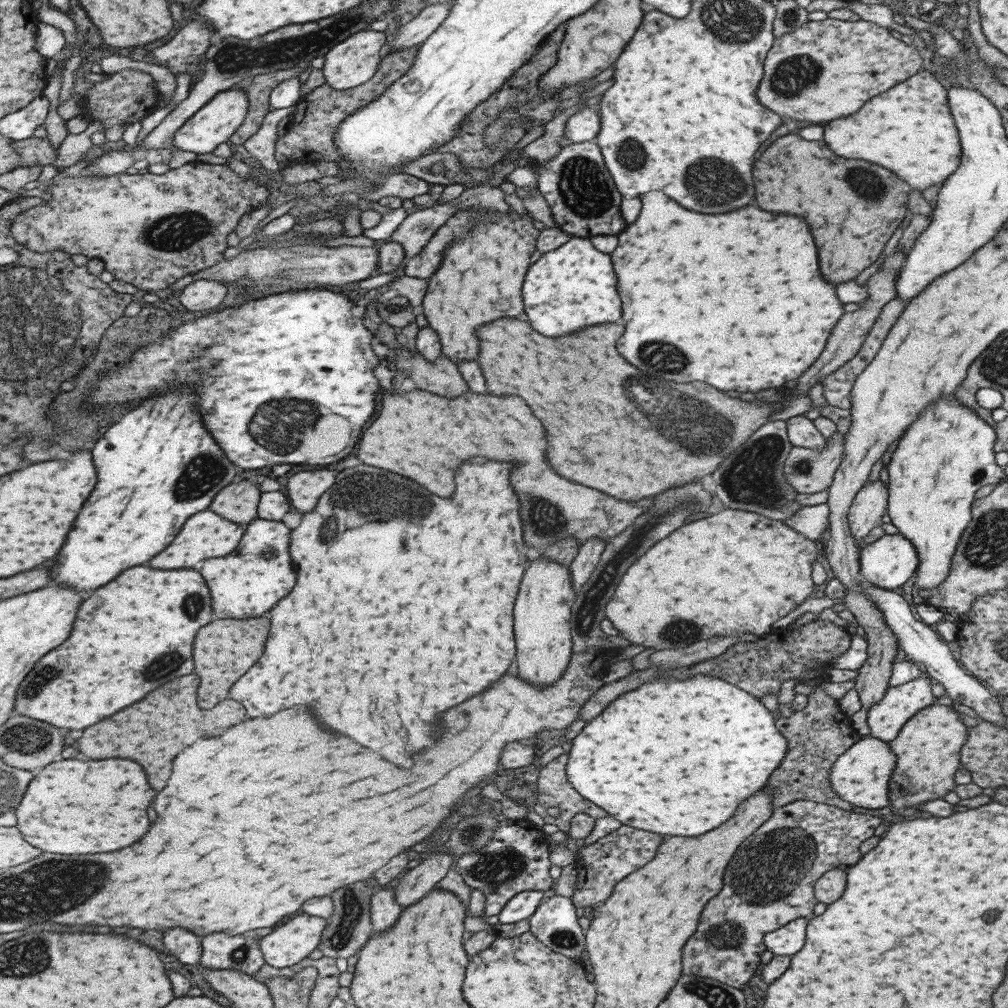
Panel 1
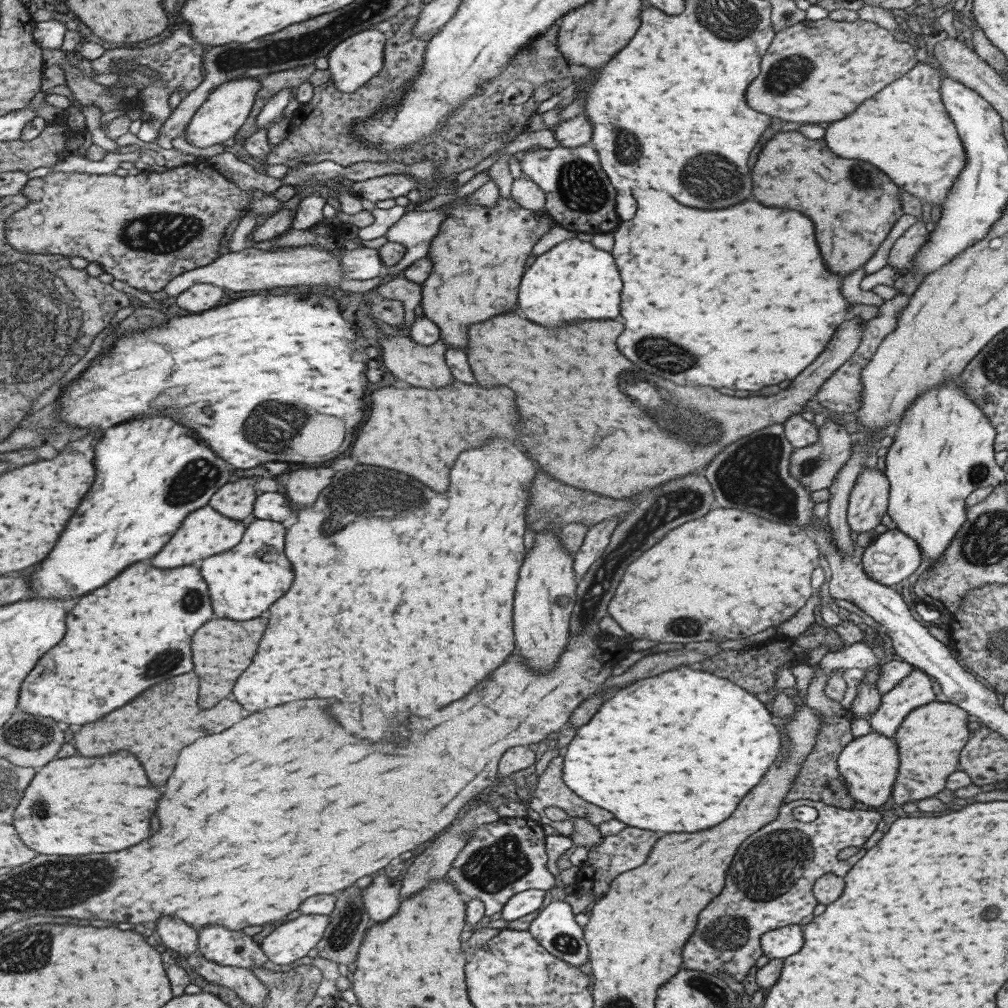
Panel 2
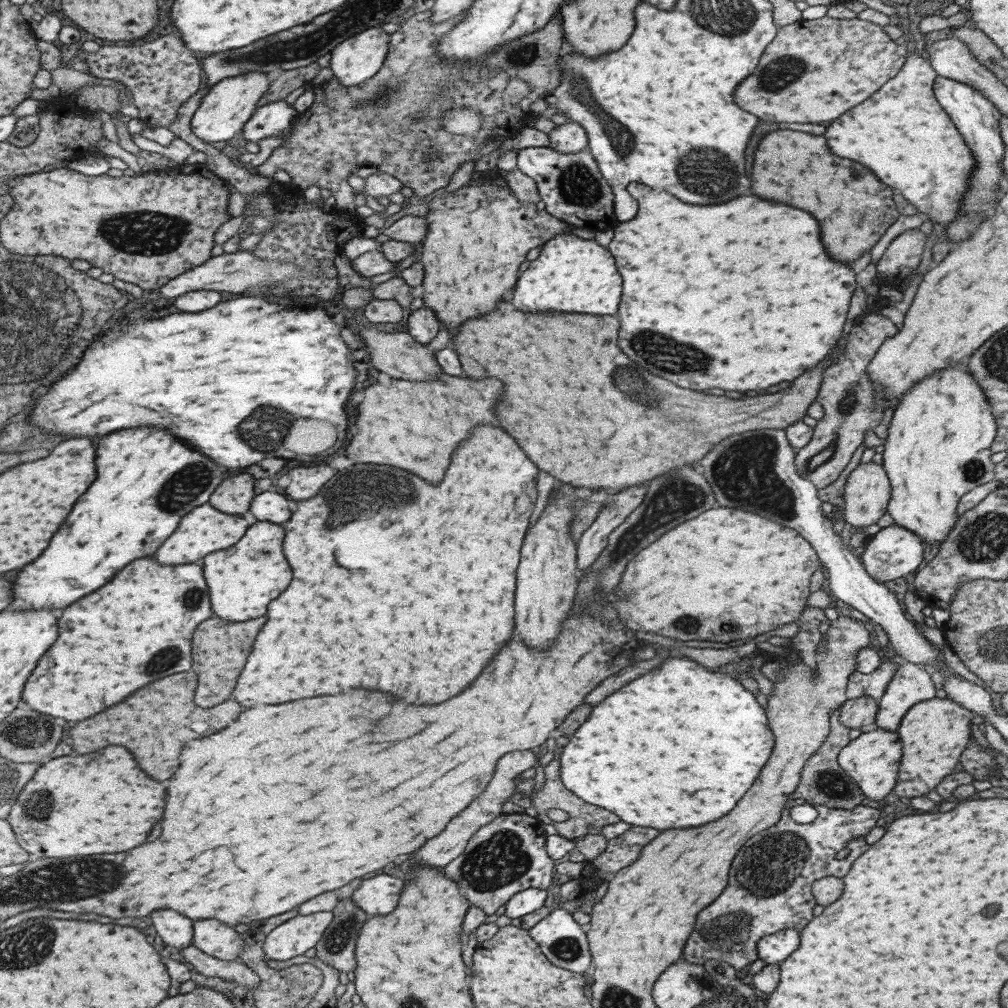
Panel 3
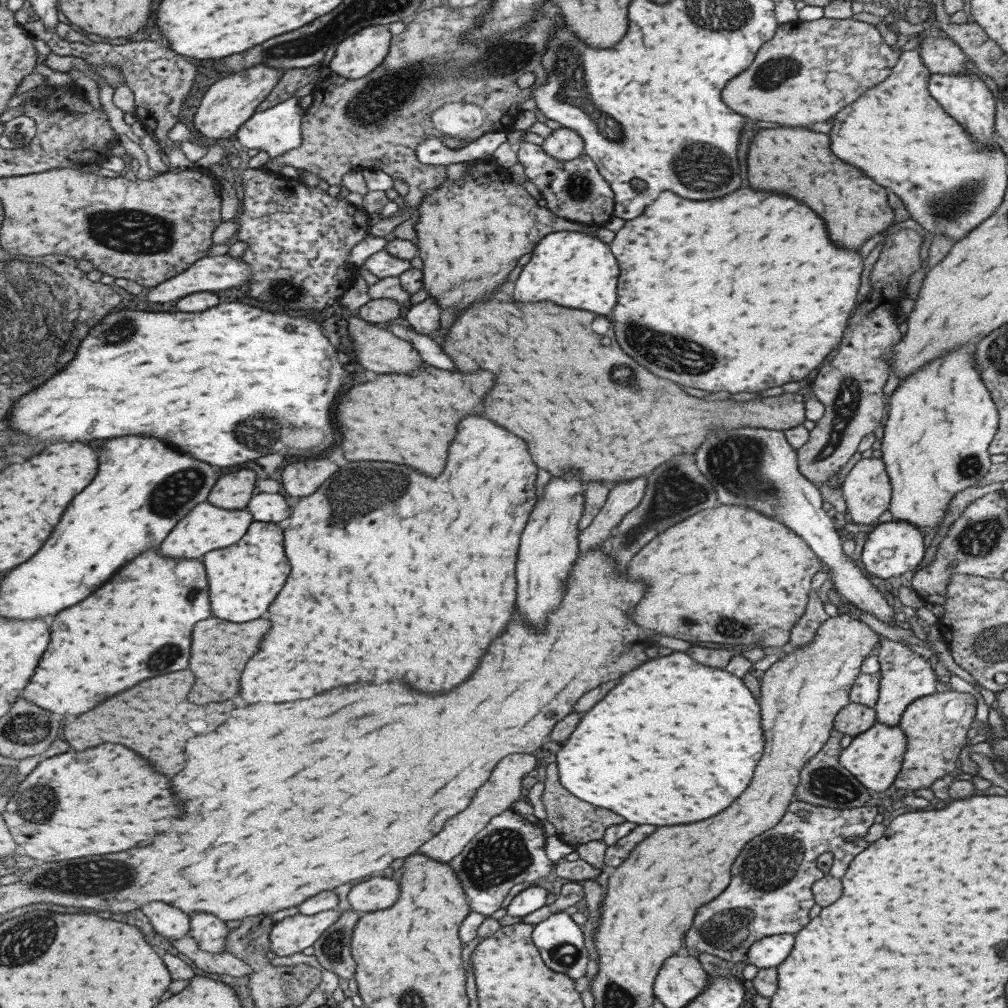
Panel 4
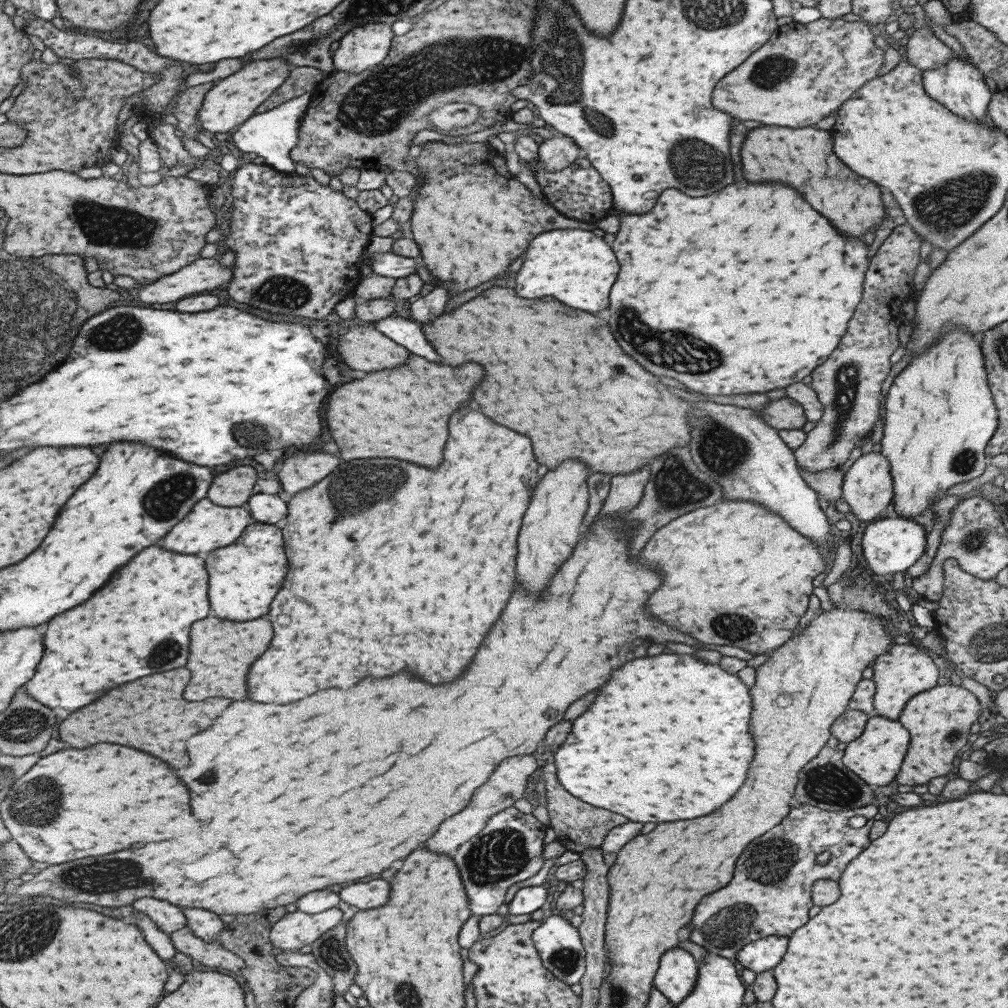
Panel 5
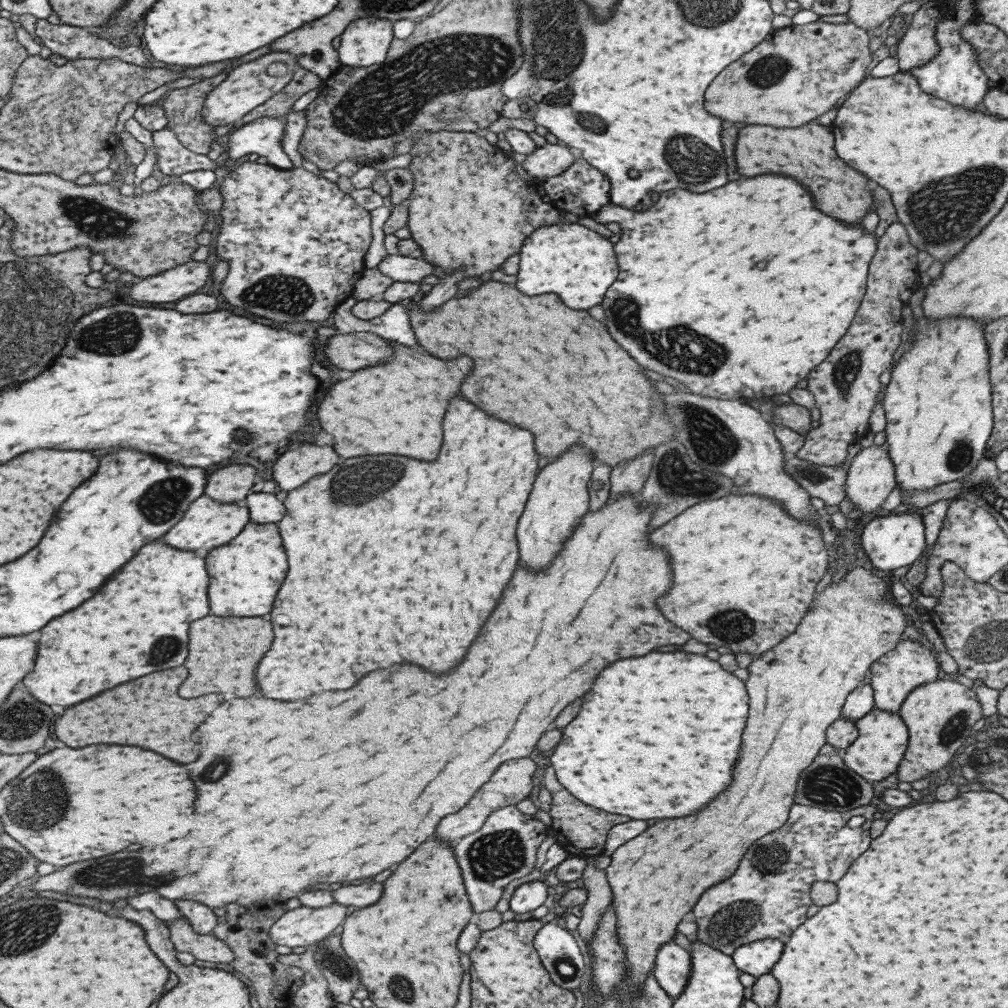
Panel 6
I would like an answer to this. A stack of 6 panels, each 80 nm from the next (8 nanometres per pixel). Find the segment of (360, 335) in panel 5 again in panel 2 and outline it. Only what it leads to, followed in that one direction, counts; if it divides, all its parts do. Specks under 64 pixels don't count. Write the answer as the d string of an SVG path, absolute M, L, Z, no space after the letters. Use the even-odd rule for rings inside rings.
M385 336L379 339L381 348L379 358L381 364L399 380L411 384L411 386L425 386L425 388L441 388L447 386L451 381L455 381L452 374L445 366L444 352L446 346L439 338L429 346L417 344L409 336Z

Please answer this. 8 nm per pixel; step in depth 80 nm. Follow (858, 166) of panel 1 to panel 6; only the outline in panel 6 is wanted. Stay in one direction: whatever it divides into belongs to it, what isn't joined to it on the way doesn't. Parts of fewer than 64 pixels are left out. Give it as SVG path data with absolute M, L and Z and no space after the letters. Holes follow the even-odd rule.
M803 124L799 128L771 128L771 126L745 126L737 132L735 148L733 148L737 172L743 176L757 176L757 174L785 174L793 176L797 182L807 186L807 190L813 194L815 208L819 208L823 214L833 216L837 220L859 224L865 212L871 208L871 194L867 190L867 178L847 164L843 164L833 150L833 134L821 126L821 124Z

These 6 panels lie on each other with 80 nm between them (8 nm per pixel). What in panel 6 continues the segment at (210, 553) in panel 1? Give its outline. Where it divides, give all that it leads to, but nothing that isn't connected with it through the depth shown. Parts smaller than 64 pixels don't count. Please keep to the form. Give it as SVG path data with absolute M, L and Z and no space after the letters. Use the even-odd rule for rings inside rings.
M203 496L195 504L191 504L185 520L181 520L171 532L167 532L163 542L167 542L169 546L175 546L175 548L181 548L181 550L213 550L213 548L223 546L223 544L231 542L233 538L237 538L249 522L251 522L251 516L249 516L249 510L245 504L243 506L241 503L219 504L219 502L211 500L209 496Z

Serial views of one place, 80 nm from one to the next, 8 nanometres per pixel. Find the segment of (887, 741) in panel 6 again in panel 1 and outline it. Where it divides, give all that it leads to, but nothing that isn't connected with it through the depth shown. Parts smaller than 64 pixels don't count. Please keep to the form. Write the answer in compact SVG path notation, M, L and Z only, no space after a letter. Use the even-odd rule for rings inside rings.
M871 735L861 736L833 762L828 781L832 791L851 806L883 808L889 803L887 792L893 767L895 767L895 755L888 743Z

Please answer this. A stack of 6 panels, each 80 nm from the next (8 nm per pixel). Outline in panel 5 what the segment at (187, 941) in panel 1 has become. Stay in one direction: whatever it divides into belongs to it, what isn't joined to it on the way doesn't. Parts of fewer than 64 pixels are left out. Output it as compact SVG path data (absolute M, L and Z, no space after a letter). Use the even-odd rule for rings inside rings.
M141 898L133 904L137 910L147 912L153 920L165 932L173 934L176 930L185 928L188 920L184 910L180 906L175 906L167 900L159 900L159 898Z

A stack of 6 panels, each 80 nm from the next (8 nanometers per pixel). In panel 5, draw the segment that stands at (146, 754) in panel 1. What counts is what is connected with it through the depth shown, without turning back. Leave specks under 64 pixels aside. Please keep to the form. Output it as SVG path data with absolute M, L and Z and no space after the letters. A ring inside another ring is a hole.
M177 668L163 674L153 674L123 688L111 690L103 700L73 712L67 720L61 722L59 732L61 740L69 742L75 748L87 748L99 742L133 746L153 756L167 760L173 768L185 768L191 764L187 754L187 742L193 734L209 728L215 718L231 704L229 698L207 698L205 702L187 702L183 698L185 686L191 680L187 668Z

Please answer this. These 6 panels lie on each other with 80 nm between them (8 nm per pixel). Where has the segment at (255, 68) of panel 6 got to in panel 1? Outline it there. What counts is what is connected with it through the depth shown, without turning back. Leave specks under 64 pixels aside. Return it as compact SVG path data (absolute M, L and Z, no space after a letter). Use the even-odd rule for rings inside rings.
M235 86L217 93L187 124L176 134L174 146L196 155L212 153L219 144L223 144L237 132L245 122L249 112L249 96L243 87Z

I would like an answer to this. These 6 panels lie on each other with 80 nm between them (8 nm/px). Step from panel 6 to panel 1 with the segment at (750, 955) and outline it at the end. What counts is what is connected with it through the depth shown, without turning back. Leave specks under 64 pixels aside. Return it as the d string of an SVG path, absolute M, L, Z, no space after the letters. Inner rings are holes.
M796 918L773 932L766 932L762 938L765 950L775 956L793 956L803 946L805 924L804 918Z

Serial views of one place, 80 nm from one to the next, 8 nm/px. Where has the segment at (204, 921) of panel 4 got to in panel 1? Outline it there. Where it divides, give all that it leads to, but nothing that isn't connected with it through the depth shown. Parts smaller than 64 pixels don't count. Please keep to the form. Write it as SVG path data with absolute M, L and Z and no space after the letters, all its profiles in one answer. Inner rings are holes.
M213 932L202 939L201 965L207 970L235 970L255 974L266 963L259 940L248 935L231 936L225 932Z

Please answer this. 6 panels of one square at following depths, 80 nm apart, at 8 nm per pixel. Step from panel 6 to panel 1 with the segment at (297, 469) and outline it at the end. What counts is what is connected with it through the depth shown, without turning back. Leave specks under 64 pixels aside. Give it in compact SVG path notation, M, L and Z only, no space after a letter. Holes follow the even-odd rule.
M331 470L299 471L285 478L288 502L299 513L311 512L319 496L333 484Z

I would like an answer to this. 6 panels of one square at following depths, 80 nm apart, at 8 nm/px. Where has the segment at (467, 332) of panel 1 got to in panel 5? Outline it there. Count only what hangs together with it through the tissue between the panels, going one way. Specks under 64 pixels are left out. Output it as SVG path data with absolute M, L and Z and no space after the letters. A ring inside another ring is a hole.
M425 142L414 158L414 166L421 174L422 183L413 197L412 213L407 222L410 238L419 249L422 264L431 276L437 276L437 286L447 286L449 296L475 288L489 278L503 274L509 262L525 252L527 243L540 232L551 229L588 229L585 221L578 221L559 214L549 203L536 198L507 171L504 160L487 145L479 142L444 144Z

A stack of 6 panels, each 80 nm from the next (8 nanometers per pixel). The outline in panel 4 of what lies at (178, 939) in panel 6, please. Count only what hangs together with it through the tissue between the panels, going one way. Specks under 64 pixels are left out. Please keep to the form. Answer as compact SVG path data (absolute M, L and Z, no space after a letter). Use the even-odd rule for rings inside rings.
M190 934L179 940L172 941L171 944L180 954L184 954L191 959L196 967L208 972L208 974L225 974L235 978L250 977L254 974L254 969L246 961L241 960L241 958L229 951L212 953L203 950L198 945L197 940Z

